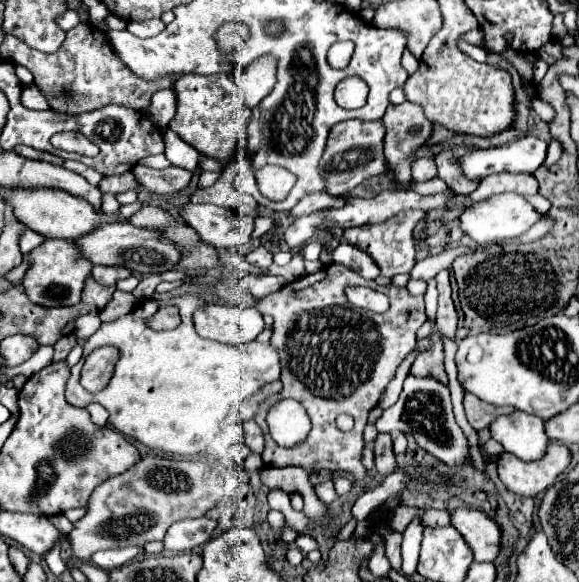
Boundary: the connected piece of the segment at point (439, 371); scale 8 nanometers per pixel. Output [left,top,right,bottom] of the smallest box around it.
[411,332,447,384]

